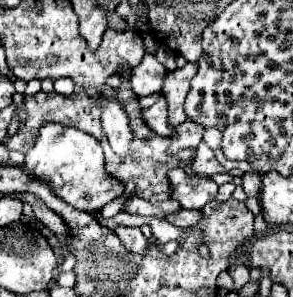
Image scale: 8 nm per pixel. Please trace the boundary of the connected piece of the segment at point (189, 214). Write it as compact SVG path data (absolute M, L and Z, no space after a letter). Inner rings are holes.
M182 208L180 212L176 212L176 214L170 214L166 220L168 220L170 224L174 224L174 226L188 228L188 226L194 226L194 224L198 224L198 222L196 222L198 218L200 218L200 210L186 210L186 208Z

